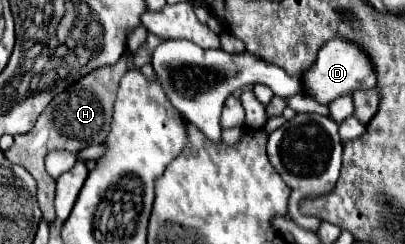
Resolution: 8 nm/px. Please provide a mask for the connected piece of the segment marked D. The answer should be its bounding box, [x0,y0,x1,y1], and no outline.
[301,38,375,104]

